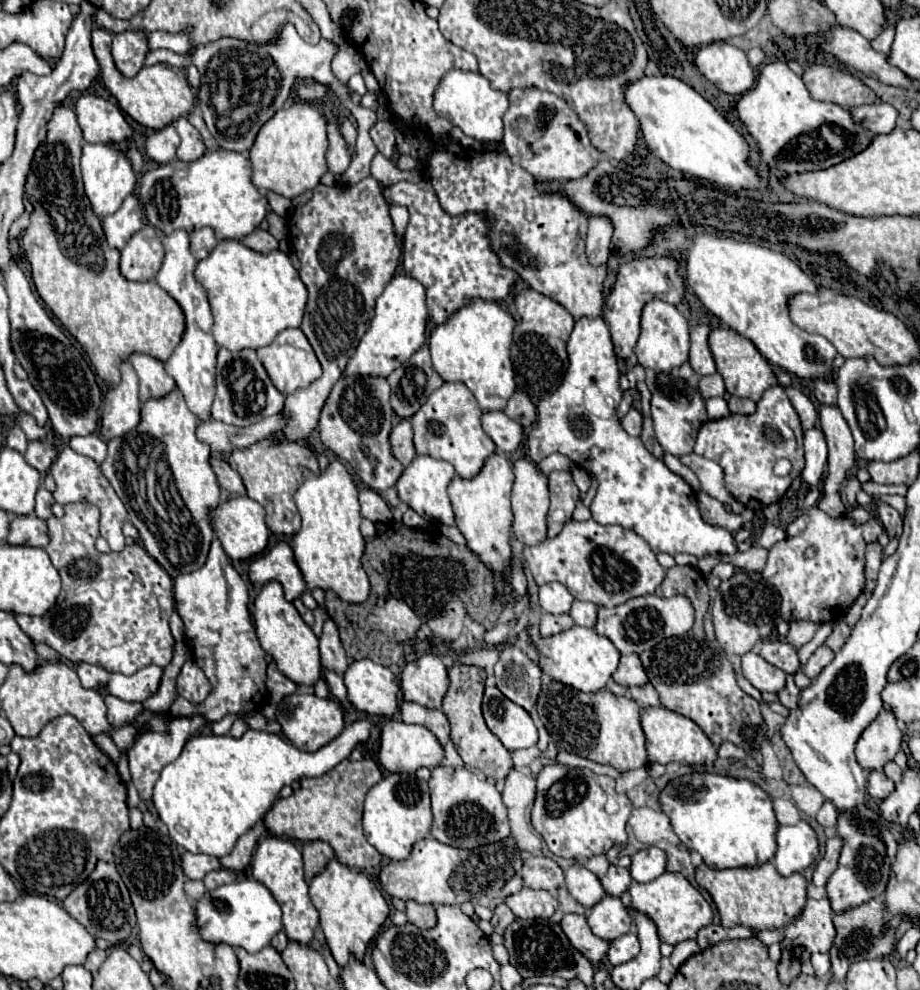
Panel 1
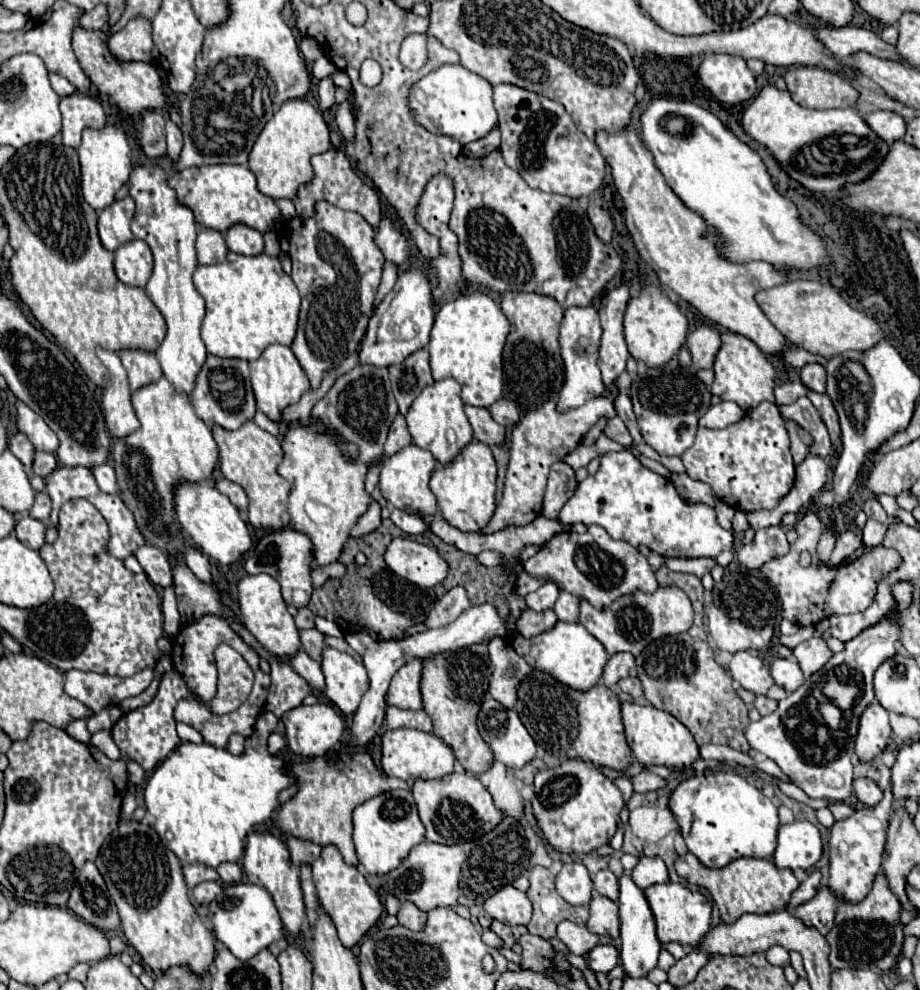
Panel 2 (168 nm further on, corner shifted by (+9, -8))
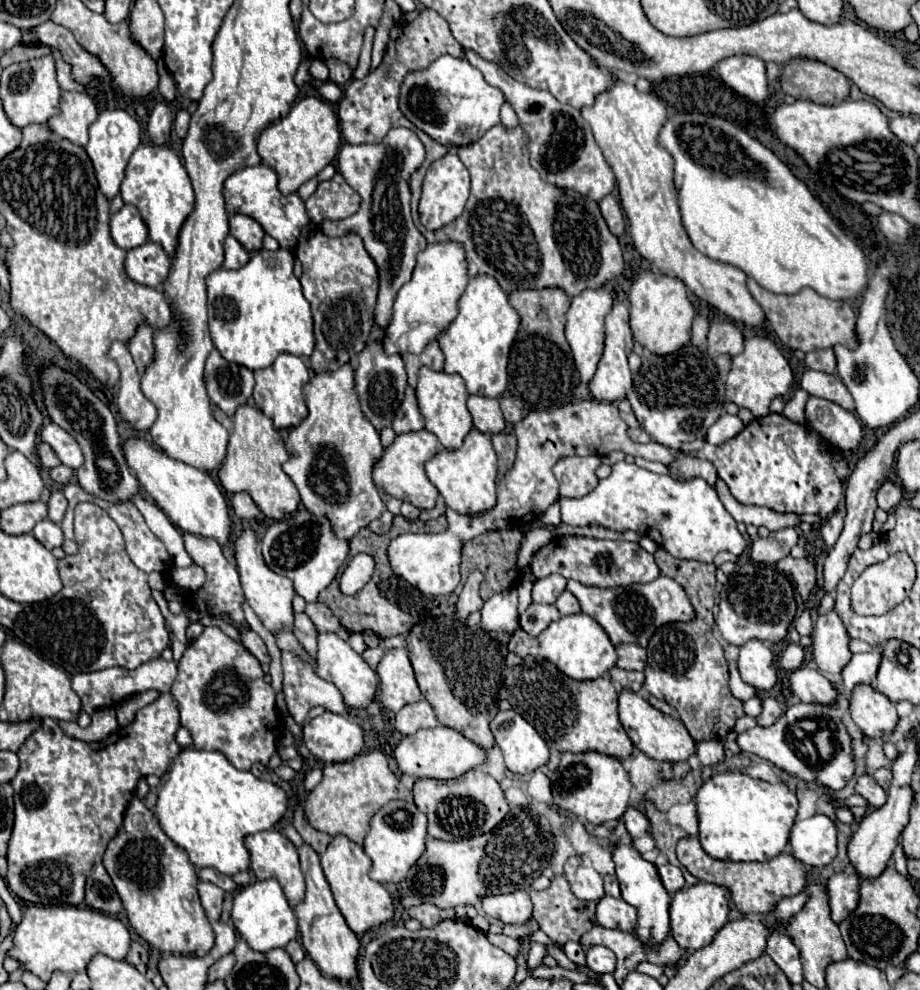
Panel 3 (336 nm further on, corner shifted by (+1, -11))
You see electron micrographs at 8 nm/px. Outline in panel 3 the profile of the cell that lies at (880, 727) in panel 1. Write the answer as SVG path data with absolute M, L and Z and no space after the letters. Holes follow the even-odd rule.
M857 684L849 700L849 712L867 738L883 738L897 726L895 704L869 684Z

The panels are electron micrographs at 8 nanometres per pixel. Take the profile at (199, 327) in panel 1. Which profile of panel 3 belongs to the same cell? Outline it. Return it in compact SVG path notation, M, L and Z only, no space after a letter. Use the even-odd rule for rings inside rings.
M139 144L125 168L125 180L121 182L121 198L125 204L133 204L141 210L149 226L149 240L159 242L171 256L177 248L179 230L195 204L191 180L185 172L181 156L177 156L165 144Z

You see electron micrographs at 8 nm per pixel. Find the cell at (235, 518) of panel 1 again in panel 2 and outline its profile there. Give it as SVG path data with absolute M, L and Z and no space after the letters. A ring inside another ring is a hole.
M181 483L175 491L175 509L177 509L177 519L183 527L183 531L189 533L189 537L195 541L195 545L207 553L211 559L229 565L237 561L243 553L247 553L253 545L251 533L241 519L239 509L219 493L213 485L203 485L203 483Z

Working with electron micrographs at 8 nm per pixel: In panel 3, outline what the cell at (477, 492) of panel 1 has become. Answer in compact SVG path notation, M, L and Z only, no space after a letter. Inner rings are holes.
M473 428L463 446L455 450L441 448L425 464L429 480L437 486L439 494L445 498L445 504L459 514L479 514L495 506L495 476L497 476L497 458L491 444L491 438Z

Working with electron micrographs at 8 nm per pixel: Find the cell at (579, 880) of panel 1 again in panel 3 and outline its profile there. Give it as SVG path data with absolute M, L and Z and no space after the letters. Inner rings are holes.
M571 856L565 862L565 876L573 890L573 894L581 900L601 900L603 892L603 878L595 872L593 864L585 856Z

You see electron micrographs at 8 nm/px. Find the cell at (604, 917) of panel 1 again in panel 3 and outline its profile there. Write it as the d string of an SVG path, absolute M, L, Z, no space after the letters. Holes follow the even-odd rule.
M603 896L597 902L597 922L605 928L617 928L633 932L637 928L637 910L623 898Z

